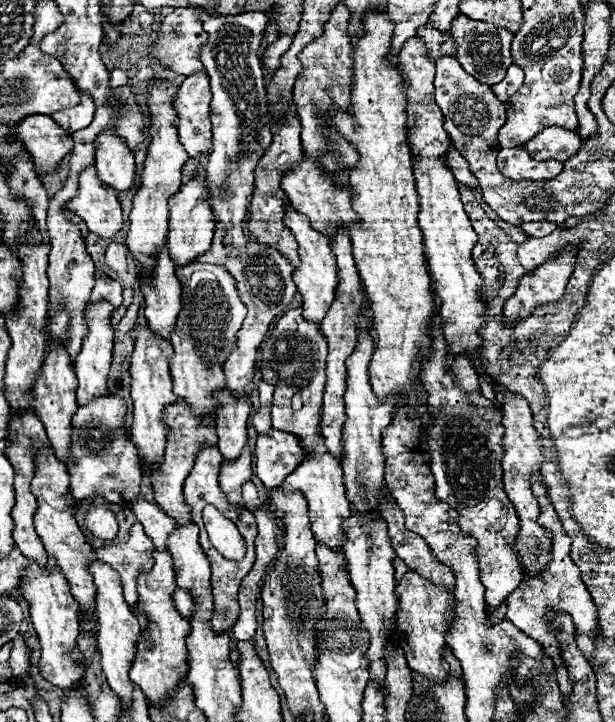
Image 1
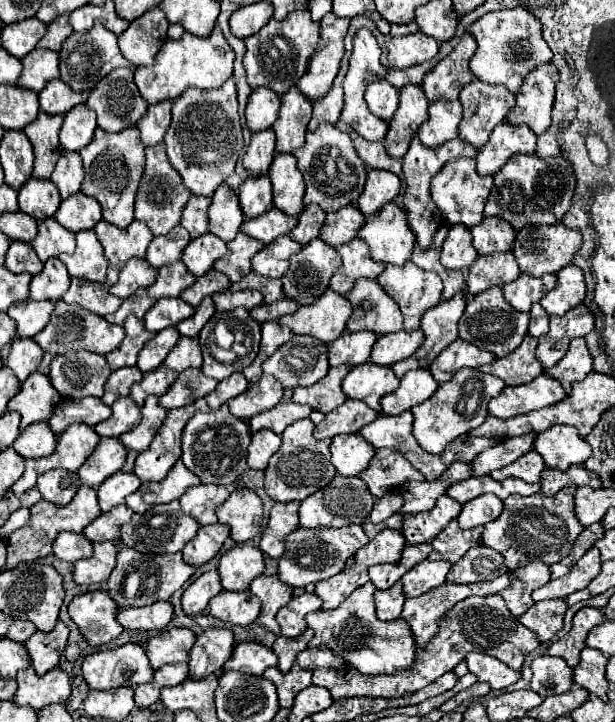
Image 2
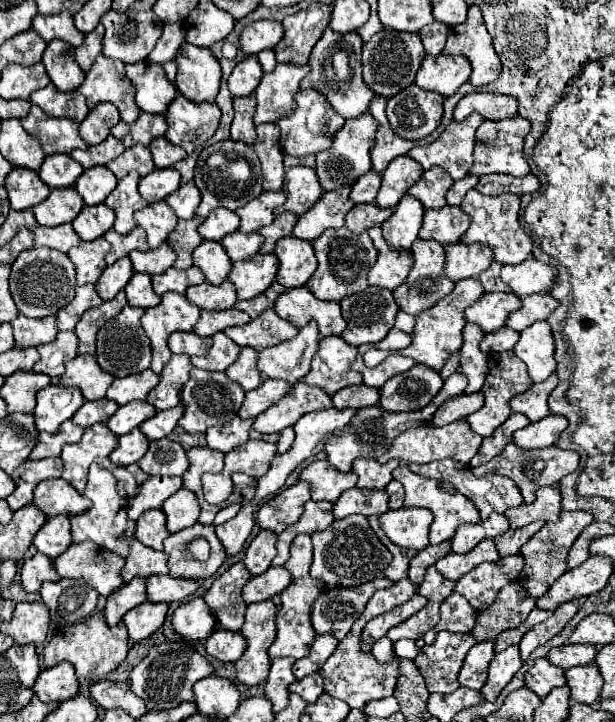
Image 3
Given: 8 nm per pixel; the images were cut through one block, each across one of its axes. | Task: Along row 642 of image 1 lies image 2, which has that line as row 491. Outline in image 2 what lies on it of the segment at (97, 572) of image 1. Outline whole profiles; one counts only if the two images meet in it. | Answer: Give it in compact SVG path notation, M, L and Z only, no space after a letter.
M116 472L110 478L106 478L98 488L98 502L102 512L108 512L110 508L124 504L126 496L138 490L140 484L140 478L132 472Z

